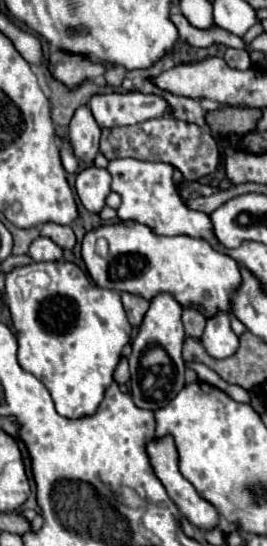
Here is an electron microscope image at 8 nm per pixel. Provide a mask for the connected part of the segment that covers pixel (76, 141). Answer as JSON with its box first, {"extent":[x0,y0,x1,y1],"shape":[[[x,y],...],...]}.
{"extent":[68,106,100,166],"shape":[[[80,106],[70,122],[70,134],[68,142],[72,146],[74,156],[90,166],[98,154],[98,142],[100,142],[100,126],[96,124],[92,112],[88,106]]]}

